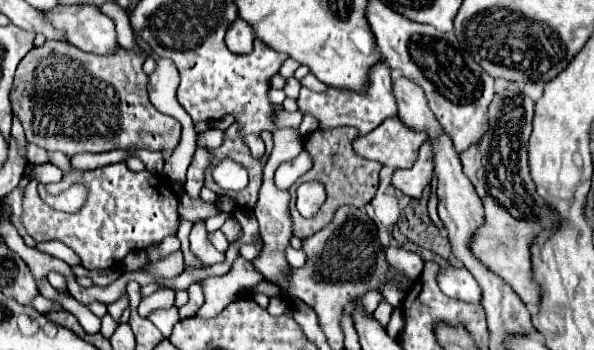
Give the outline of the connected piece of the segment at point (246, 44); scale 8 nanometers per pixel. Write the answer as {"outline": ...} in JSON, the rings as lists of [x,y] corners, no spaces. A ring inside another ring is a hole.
{"outline":[[[235,19],[229,27],[227,27],[227,37],[225,43],[233,53],[251,53],[253,49],[253,31],[251,27],[243,21],[243,19]]]}

